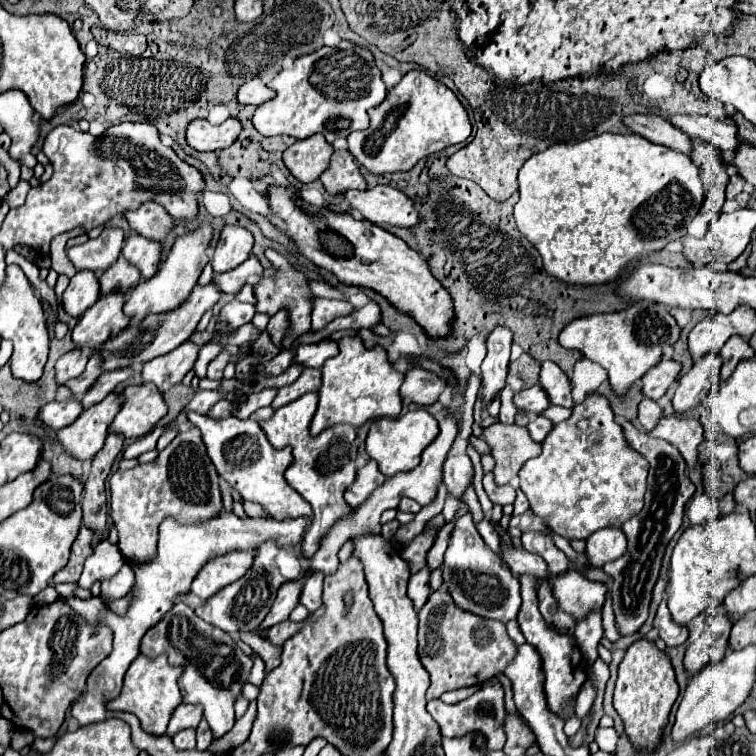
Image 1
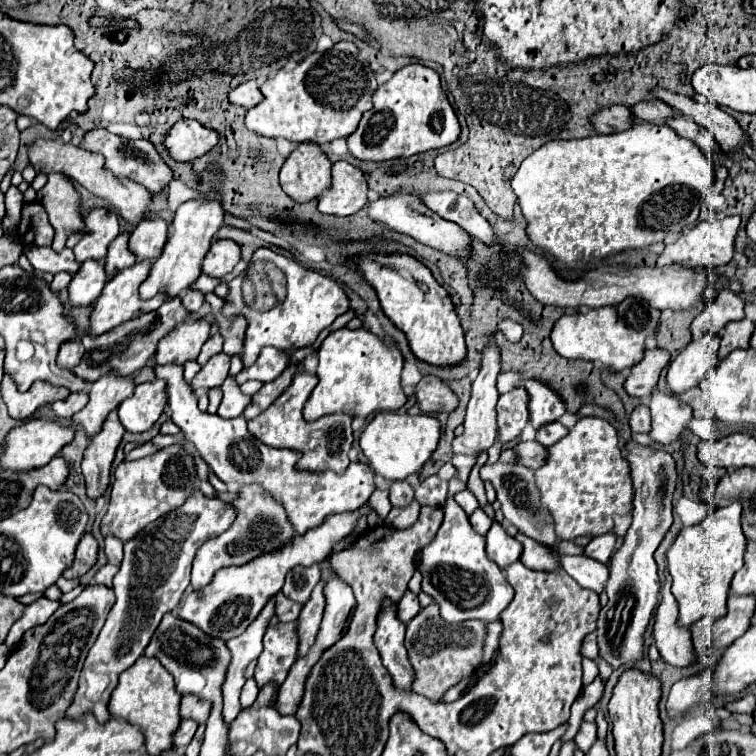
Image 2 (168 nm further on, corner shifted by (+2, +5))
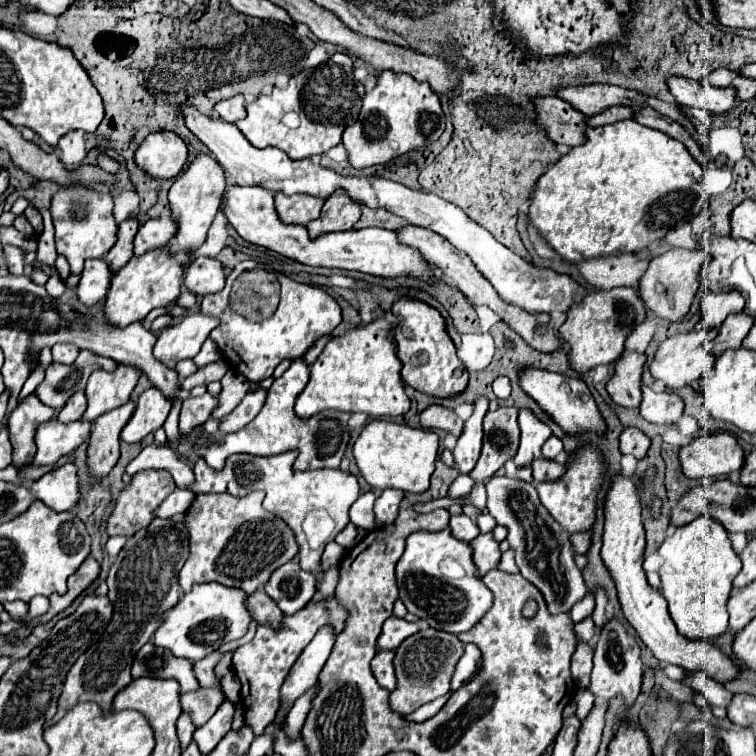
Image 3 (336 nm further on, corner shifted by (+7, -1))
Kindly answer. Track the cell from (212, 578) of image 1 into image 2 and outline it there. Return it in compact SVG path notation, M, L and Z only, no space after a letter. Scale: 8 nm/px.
M253 484L253 486L243 486L239 490L239 496L229 502L237 516L235 516L235 522L231 524L231 528L227 532L223 532L221 536L213 538L213 540L207 540L199 550L197 550L197 556L193 560L193 570L191 570L191 586L197 590L197 588L203 588L207 586L211 580L213 580L213 574L219 570L219 568L225 568L225 566L241 566L241 564L247 564L249 560L265 554L265 552L275 552L277 548L283 548L285 544L289 544L289 540L293 540L295 536L295 528L289 524L287 520L287 514L285 514L285 508L275 502L269 492L265 492L261 486Z

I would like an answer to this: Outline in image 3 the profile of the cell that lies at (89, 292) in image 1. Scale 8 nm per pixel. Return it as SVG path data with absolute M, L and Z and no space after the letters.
M102 258L84 262L84 272L82 272L80 282L76 286L78 300L84 306L98 304L108 292L110 278L112 278L112 272L110 272L110 268L106 266L106 262Z

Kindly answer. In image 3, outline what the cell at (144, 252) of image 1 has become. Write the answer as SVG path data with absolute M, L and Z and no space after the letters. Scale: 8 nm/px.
M160 216L146 220L134 238L134 256L142 256L148 250L166 246L176 232L176 222L172 216Z

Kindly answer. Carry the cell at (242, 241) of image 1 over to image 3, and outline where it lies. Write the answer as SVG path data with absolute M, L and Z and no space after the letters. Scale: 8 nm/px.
M208 256L194 258L184 278L184 286L198 296L220 292L224 284L226 284L226 274L222 262L218 258L208 258Z

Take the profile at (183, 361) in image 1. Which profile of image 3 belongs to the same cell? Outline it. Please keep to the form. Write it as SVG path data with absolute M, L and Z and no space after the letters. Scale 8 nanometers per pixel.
M188 314L178 324L172 324L160 332L154 346L156 358L168 368L174 368L180 360L194 358L216 324L218 322L212 316Z

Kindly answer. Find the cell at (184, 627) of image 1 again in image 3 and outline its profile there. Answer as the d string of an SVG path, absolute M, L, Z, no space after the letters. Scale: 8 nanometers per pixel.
M148 642L134 658L132 676L148 676L148 678L174 678L180 684L180 694L194 692L200 688L198 678L194 674L194 664L188 658L172 656L170 650L158 648Z

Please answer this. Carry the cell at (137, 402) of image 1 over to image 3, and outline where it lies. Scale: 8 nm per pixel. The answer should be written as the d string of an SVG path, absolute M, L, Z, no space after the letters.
M150 388L142 392L136 400L134 414L124 426L120 438L124 442L140 442L146 434L158 430L164 424L170 408L172 408L172 402L164 398L164 394L158 388Z

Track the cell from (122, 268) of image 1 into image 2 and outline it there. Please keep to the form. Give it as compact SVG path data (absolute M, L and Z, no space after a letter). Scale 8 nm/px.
M121 232L113 244L109 244L109 254L105 258L105 272L109 278L113 278L121 268L129 268L137 258L133 256L133 252L127 246L129 242L129 234Z

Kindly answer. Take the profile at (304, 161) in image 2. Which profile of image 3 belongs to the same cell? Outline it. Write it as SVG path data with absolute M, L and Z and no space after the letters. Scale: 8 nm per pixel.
M276 192L276 210L280 214L280 218L284 218L284 222L292 222L292 224L308 224L310 220L318 218L324 206L322 198L314 198L310 194L284 194L284 192Z

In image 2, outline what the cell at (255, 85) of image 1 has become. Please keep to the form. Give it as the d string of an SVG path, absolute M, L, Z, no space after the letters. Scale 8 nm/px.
M255 80L243 82L243 84L239 84L237 88L233 88L229 92L229 102L237 104L237 106L243 106L243 108L253 108L261 100L263 100L263 94L261 94L261 90L259 90Z

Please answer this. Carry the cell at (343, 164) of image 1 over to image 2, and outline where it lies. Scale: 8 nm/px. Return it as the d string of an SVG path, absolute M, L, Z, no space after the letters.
M349 162L333 164L333 184L319 198L317 210L329 216L351 216L367 204L367 180L361 170Z

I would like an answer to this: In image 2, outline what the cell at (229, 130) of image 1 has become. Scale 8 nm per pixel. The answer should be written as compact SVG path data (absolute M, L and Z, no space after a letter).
M179 120L167 132L163 144L175 162L191 162L207 154L219 140L219 134L201 126L197 120Z

